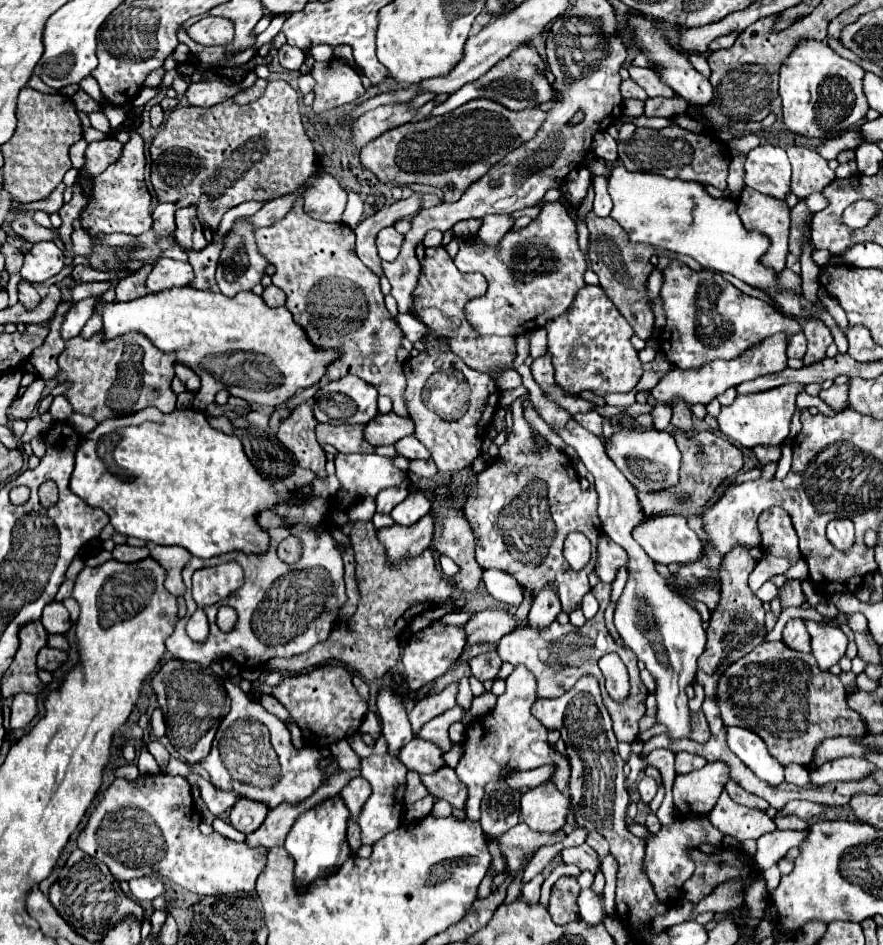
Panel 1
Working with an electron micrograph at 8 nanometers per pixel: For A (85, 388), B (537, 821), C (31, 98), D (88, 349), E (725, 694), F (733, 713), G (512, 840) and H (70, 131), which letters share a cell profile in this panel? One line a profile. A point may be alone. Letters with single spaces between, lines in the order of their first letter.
A D
B
C H
E F
G

